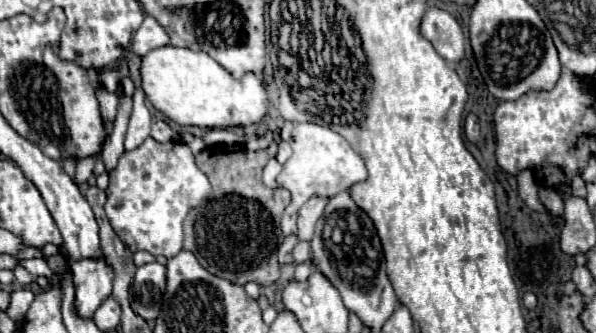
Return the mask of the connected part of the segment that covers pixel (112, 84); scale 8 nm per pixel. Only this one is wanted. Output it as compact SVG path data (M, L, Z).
M119 70L101 71L99 72L98 77L101 78L101 84L103 84L109 92L113 93L117 88L117 84L119 84L119 80L121 80Z

